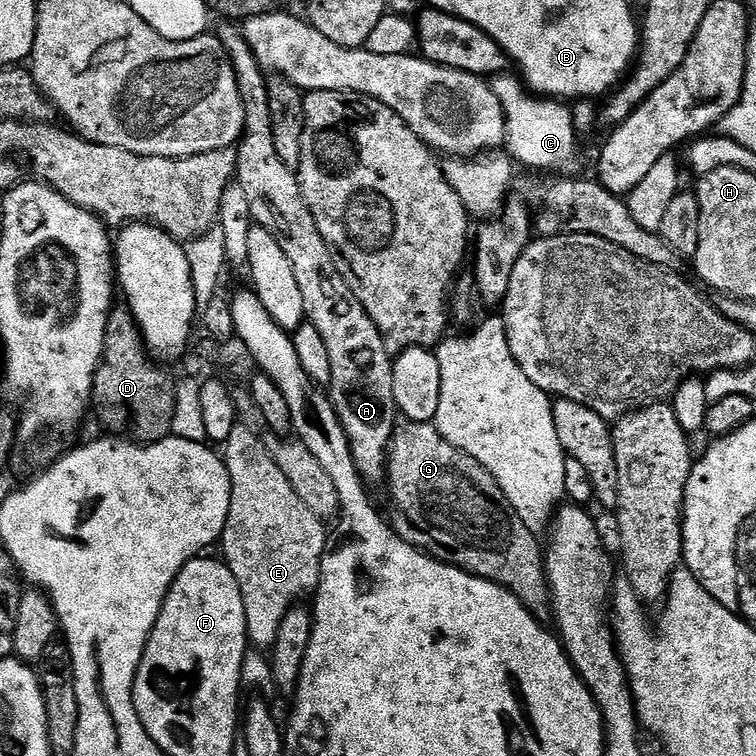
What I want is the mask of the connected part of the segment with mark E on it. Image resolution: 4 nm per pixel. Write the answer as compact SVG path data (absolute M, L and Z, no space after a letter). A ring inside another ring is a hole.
M238 422L230 432L230 438L224 445L224 461L227 466L228 476L231 479L231 502L230 514L226 518L226 526L224 527L224 535L222 537L222 545L224 544L224 553L222 559L227 564L228 569L234 574L234 578L238 578L238 586L242 590L242 606L246 606L246 626L248 627L248 642L251 647L261 650L271 649L273 643L278 638L279 627L286 618L286 614L292 608L297 607L301 603L303 596L311 597L315 593L316 587L320 585L320 560L324 557L326 549L329 547L328 536L324 533L326 528L325 521L320 520L314 514L314 510L310 510L303 502L302 498L294 491L294 486L290 484L290 480L286 478L286 474L278 469L278 464L274 462L273 456L270 455L267 443L244 422Z

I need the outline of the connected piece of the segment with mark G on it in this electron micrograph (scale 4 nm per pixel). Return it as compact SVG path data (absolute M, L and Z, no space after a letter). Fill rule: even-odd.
M404 422L392 433L392 446L388 453L386 489L392 499L390 523L398 535L410 546L427 552L435 560L453 564L466 570L471 576L502 584L524 603L537 617L544 618L550 612L550 589L546 571L546 556L539 544L537 533L532 532L512 511L506 494L498 482L470 454L450 446L436 428L435 423L414 424Z

